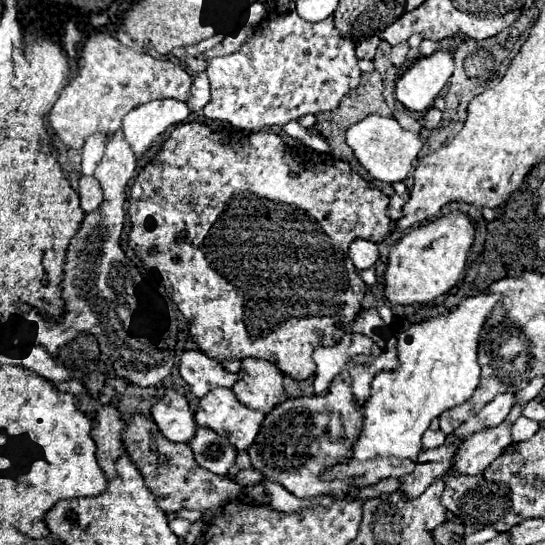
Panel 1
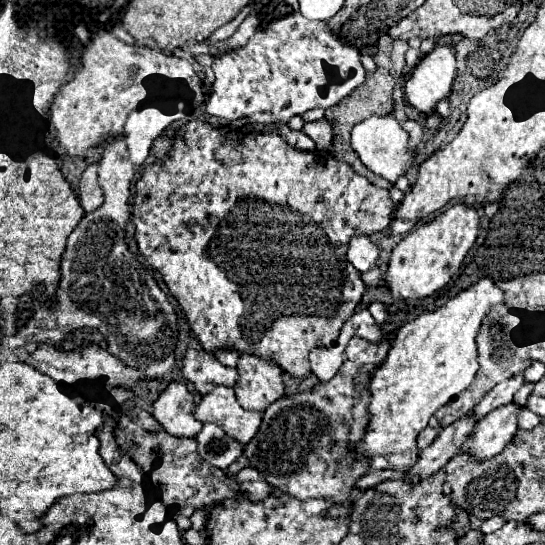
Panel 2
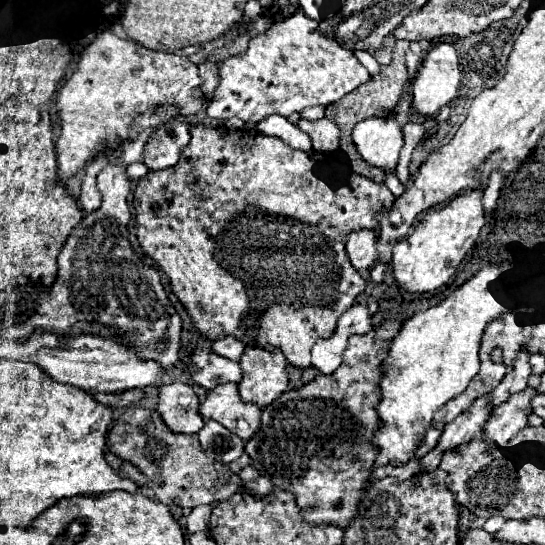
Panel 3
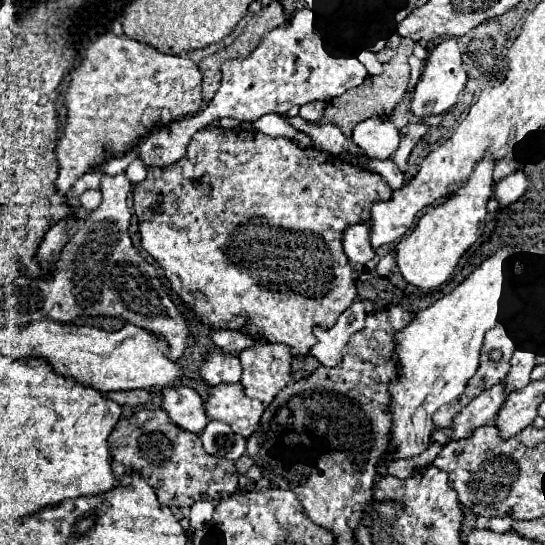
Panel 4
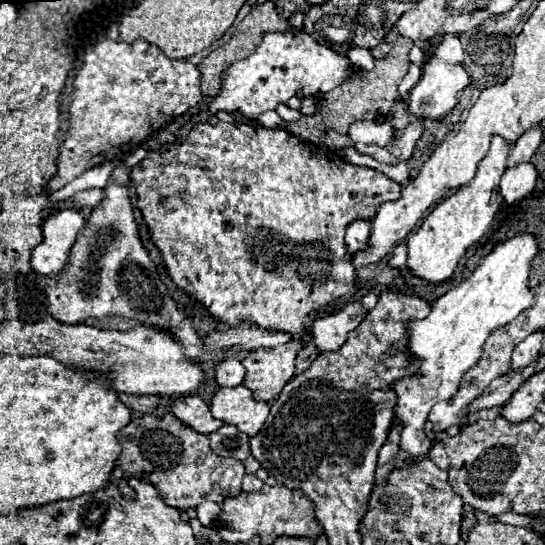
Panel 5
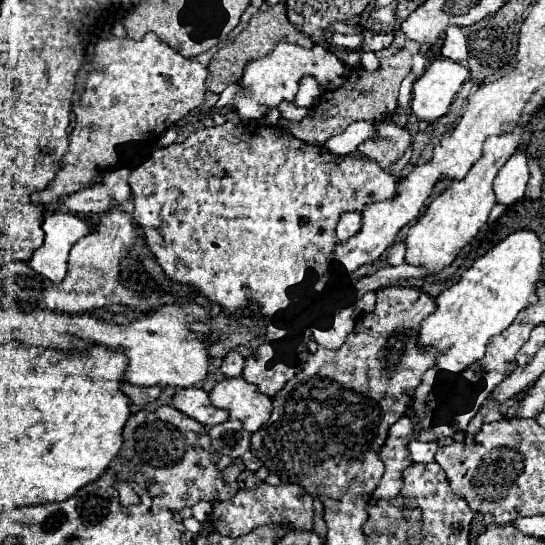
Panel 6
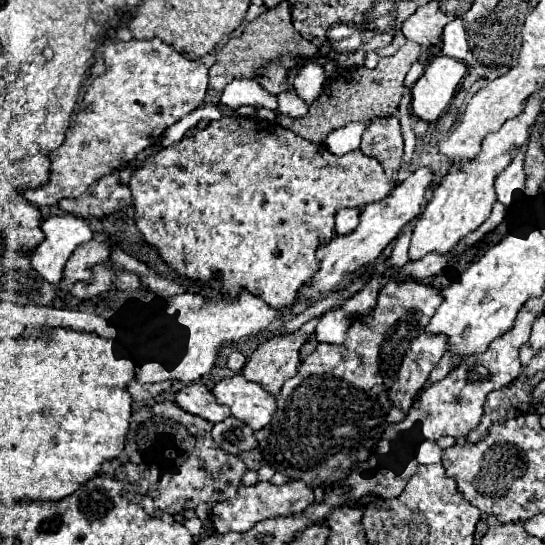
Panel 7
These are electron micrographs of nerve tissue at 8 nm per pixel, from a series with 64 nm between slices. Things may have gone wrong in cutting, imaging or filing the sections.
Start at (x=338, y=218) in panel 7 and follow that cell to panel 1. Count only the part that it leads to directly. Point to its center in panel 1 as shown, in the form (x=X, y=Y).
(x=364, y=254)

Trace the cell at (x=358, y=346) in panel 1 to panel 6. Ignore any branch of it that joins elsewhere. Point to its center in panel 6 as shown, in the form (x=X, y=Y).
(x=325, y=431)

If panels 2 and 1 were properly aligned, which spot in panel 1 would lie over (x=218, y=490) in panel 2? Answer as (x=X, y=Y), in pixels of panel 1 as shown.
(x=219, y=493)

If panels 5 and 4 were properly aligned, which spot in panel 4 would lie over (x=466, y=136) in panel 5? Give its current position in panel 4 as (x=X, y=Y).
(x=462, y=137)

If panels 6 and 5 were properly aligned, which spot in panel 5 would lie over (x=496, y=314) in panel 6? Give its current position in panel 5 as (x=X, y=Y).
(x=498, y=311)

